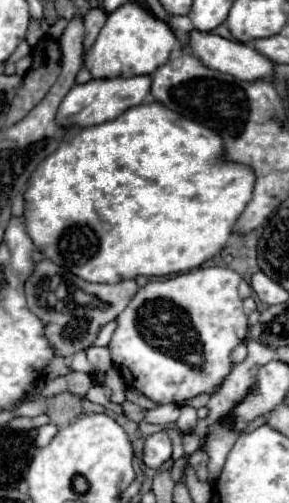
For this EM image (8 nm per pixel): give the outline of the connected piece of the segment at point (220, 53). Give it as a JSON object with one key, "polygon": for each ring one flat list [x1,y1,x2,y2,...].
{"polygon":[[193,30,191,50,205,66,211,66,223,74,231,74,241,82,273,80,273,62,269,58,263,58,249,44]]}

